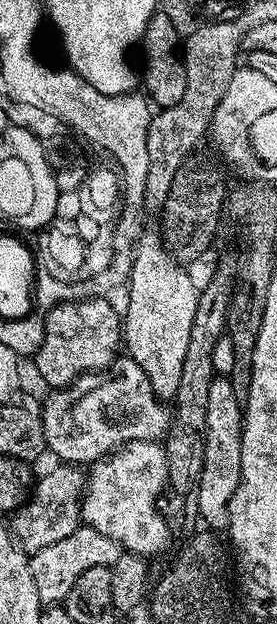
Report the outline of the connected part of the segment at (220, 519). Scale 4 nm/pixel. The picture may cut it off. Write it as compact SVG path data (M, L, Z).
M215 376L208 392L202 471L198 489L198 515L211 530L222 531L229 521L229 501L241 480L241 433L243 408L225 376Z

